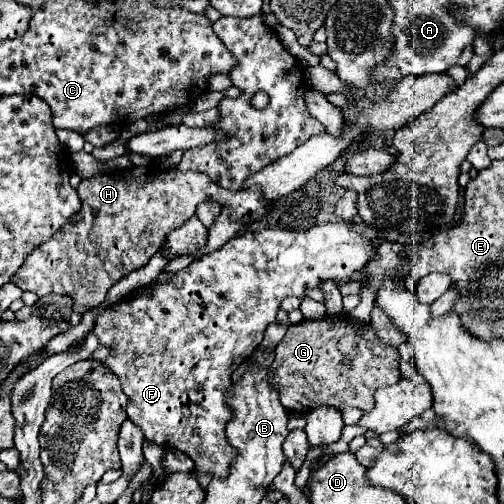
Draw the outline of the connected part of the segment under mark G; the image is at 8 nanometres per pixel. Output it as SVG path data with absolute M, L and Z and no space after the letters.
M327 314L319 320L301 320L299 324L289 324L285 338L275 348L273 384L279 392L281 404L295 414L307 414L319 406L333 406L339 410L359 408L363 412L369 412L375 404L375 390L399 380L399 360L399 350L385 344L371 324L359 324L349 314L341 318L333 318Z

